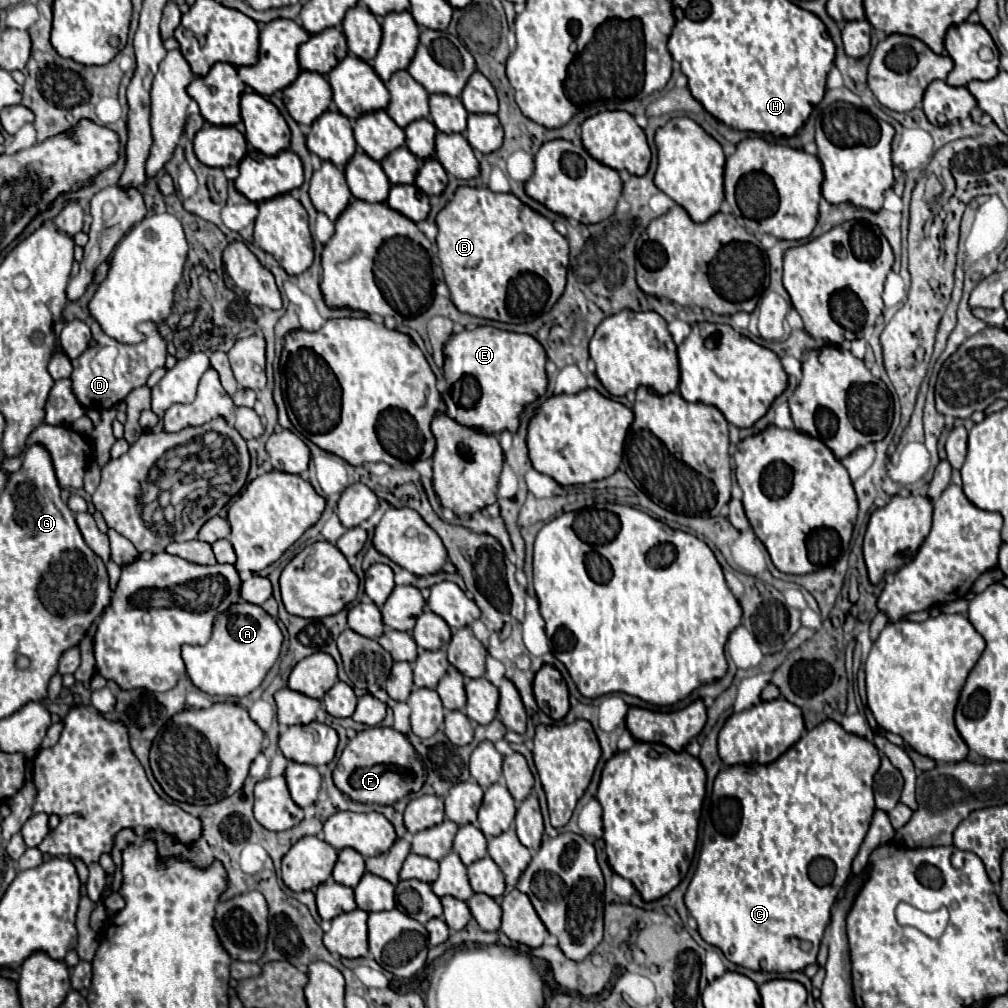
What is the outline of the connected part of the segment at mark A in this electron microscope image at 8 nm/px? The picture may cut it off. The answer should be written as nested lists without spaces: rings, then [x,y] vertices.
[[[238,600],[216,616],[210,640],[204,646],[182,646],[182,660],[188,678],[196,688],[212,696],[248,696],[260,686],[268,670],[280,656],[282,632],[272,616],[260,606]]]

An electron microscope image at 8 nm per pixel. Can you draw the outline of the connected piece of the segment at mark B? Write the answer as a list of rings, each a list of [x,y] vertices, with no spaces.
[[[460,186],[454,200],[436,216],[436,224],[444,280],[460,312],[496,322],[524,324],[544,314],[548,298],[552,310],[564,294],[568,242],[554,230],[550,220],[524,206],[514,194]]]

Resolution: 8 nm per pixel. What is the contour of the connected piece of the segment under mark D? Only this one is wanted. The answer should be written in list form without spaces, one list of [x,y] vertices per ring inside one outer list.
[[[92,322],[92,336],[98,342],[98,346],[88,348],[80,358],[76,358],[72,362],[74,372],[70,376],[72,380],[72,392],[78,400],[80,406],[84,406],[86,410],[108,410],[112,406],[116,406],[118,402],[122,402],[134,388],[144,386],[148,376],[164,366],[164,350],[166,350],[166,342],[160,338],[158,334],[158,326],[152,328],[152,324],[140,324],[140,332],[144,332],[146,340],[134,346],[128,344],[120,344],[108,336],[104,336],[104,332],[100,332],[100,326],[96,322]]]

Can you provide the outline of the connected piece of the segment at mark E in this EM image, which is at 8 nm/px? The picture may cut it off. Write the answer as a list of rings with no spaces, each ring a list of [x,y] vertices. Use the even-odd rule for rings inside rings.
[[[492,326],[464,330],[450,338],[444,356],[444,378],[448,378],[448,394],[456,408],[450,418],[466,428],[484,434],[504,430],[514,434],[520,428],[520,414],[526,404],[546,392],[546,352],[528,334],[504,332]]]

